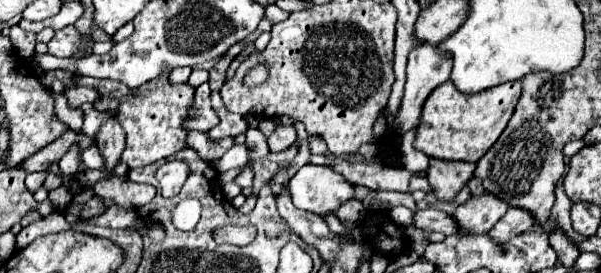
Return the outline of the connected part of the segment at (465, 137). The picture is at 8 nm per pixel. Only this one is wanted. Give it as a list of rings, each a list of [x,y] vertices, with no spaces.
[[[451,81],[441,83],[439,87],[435,87],[435,91],[427,97],[427,103],[423,105],[423,115],[415,135],[415,147],[425,155],[437,159],[479,161],[507,127],[513,109],[519,101],[519,95],[519,81],[479,91],[479,95],[459,95]]]

